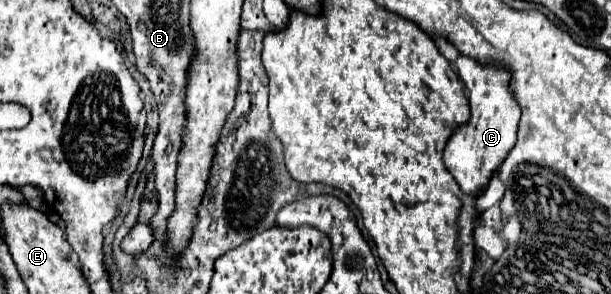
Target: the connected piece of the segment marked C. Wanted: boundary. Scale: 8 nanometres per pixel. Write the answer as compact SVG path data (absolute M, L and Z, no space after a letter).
M460 56L454 62L454 66L466 90L470 92L468 100L470 100L472 114L466 124L460 124L454 128L444 148L444 164L450 170L450 174L456 178L464 194L478 196L486 190L500 162L504 162L508 152L514 148L514 142L518 138L520 108L508 90L510 74L506 74L506 70L480 66L476 60L468 56Z

